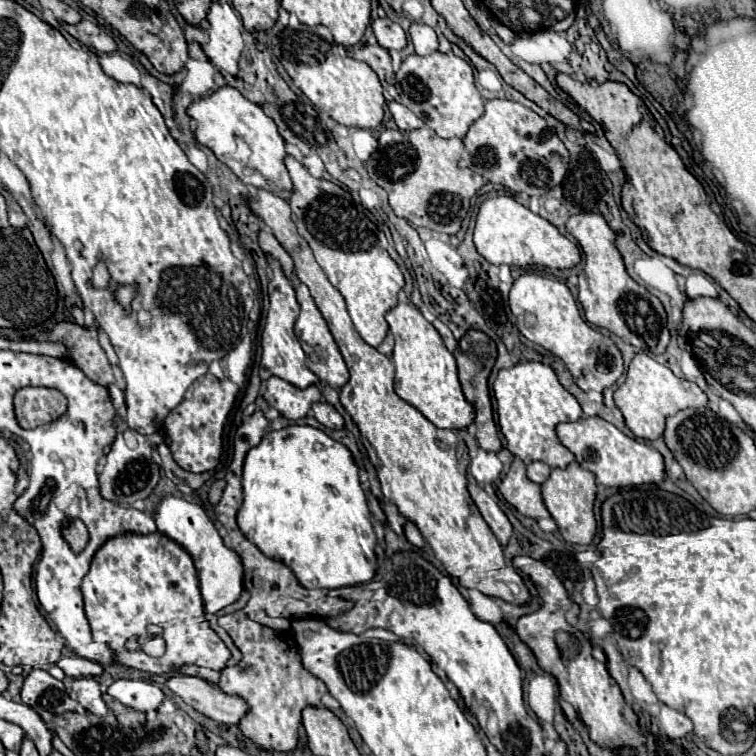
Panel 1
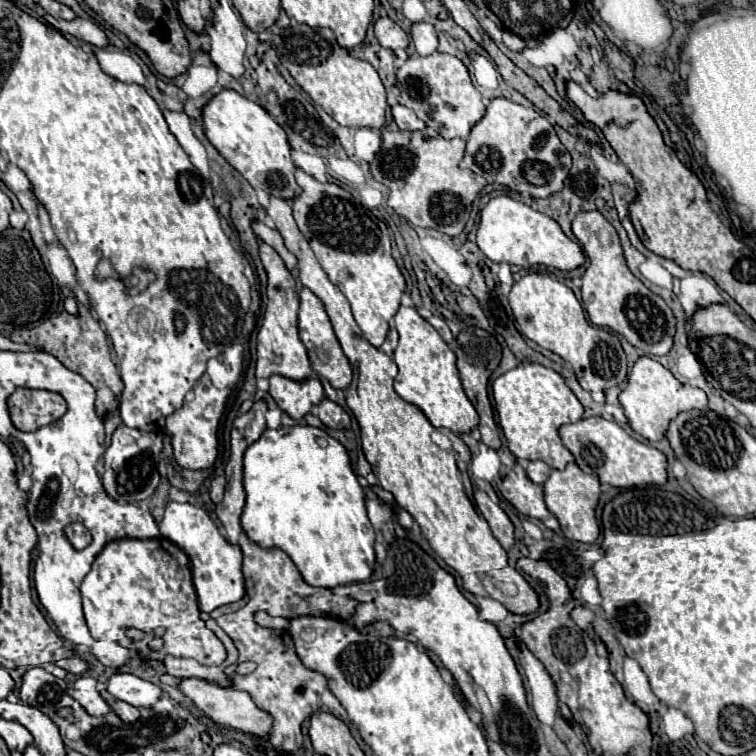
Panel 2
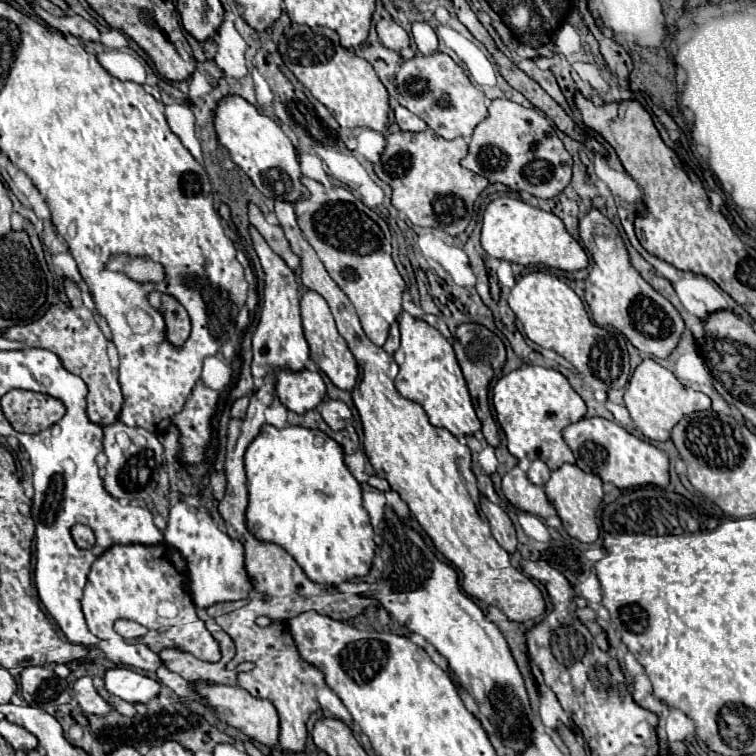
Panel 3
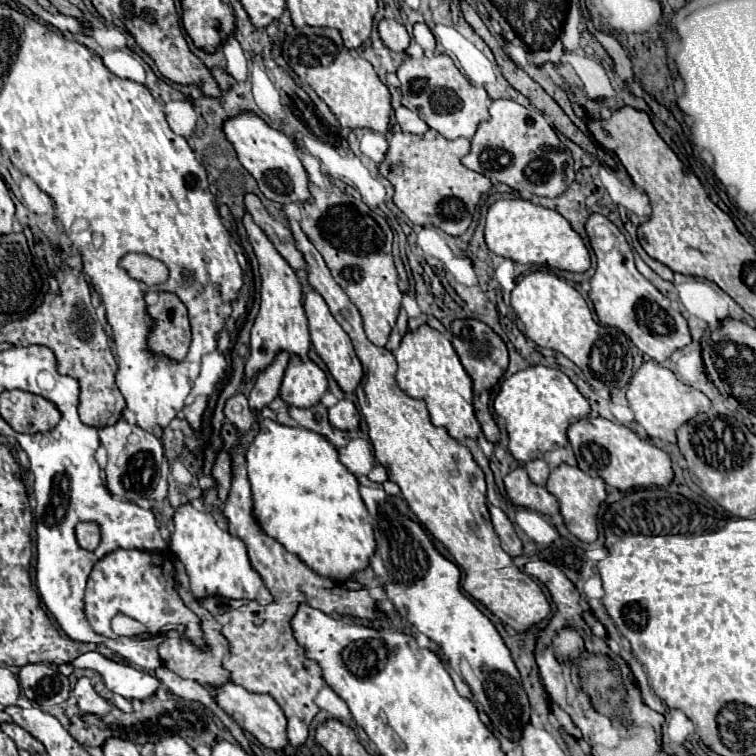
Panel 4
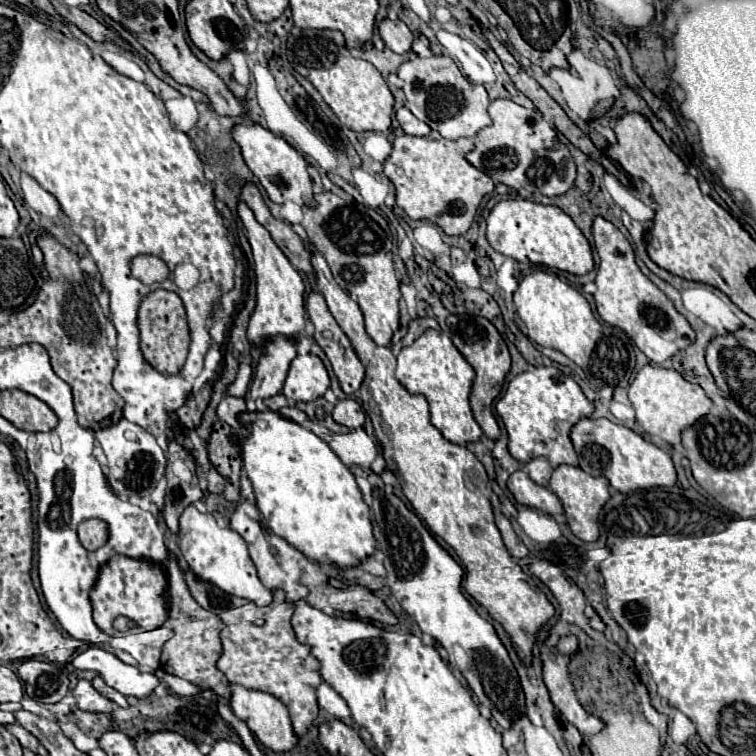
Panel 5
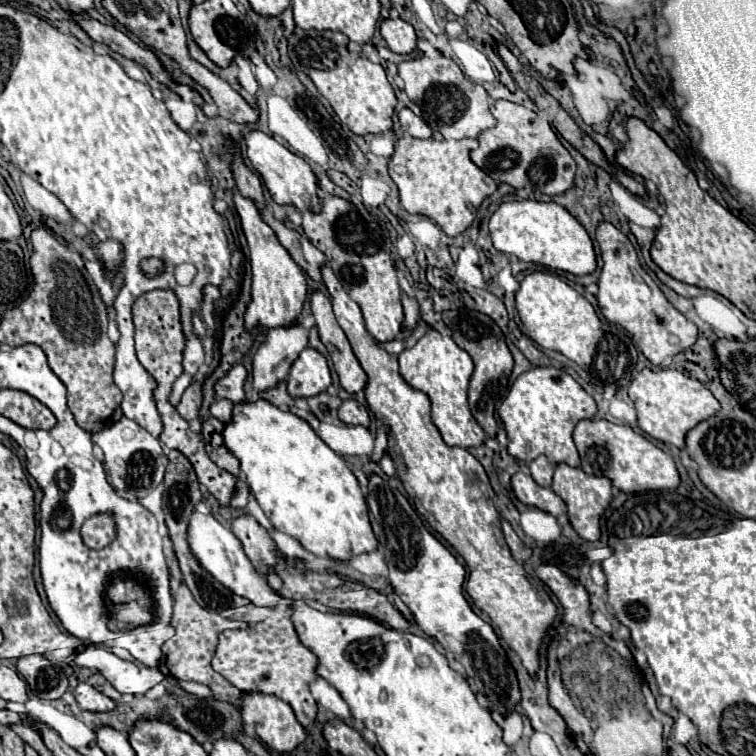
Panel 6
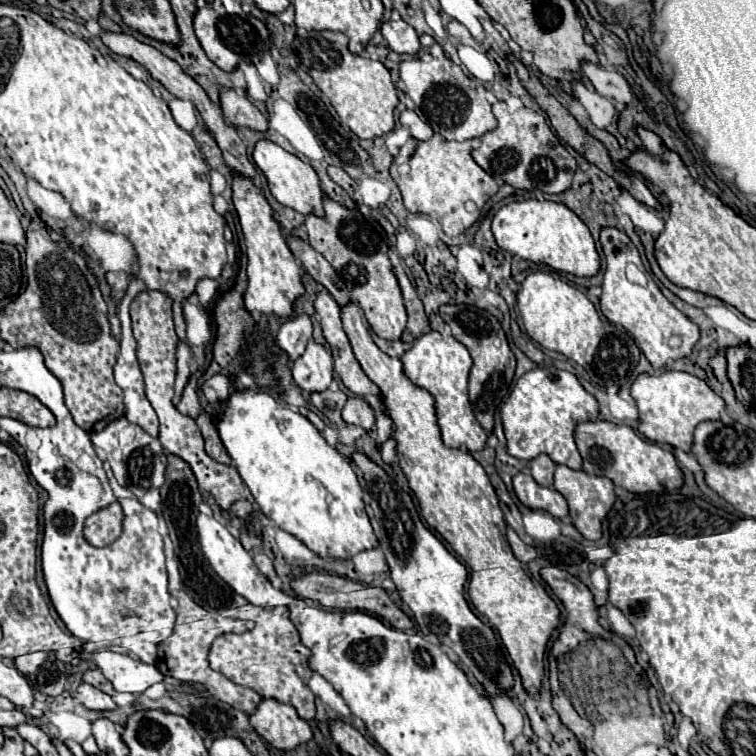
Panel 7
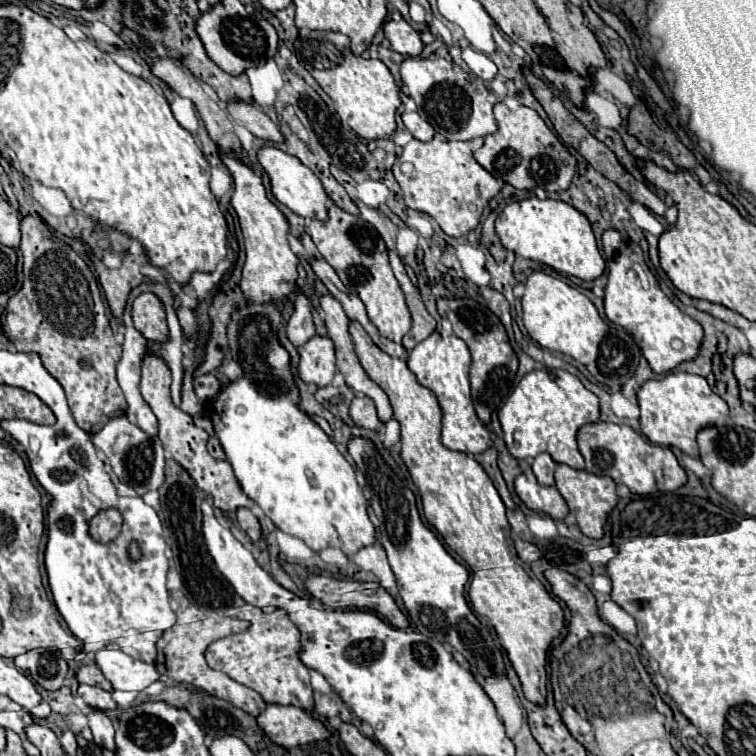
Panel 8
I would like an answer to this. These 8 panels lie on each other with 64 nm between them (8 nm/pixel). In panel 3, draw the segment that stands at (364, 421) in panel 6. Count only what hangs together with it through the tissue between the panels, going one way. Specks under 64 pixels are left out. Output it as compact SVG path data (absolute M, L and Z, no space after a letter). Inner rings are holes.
M324 400L318 410L332 430L344 430L352 426L352 412L340 400Z

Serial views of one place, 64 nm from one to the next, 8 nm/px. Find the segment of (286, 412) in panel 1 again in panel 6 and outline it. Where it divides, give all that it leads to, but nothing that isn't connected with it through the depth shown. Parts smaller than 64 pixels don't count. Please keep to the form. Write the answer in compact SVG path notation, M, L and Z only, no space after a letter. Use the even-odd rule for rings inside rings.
M314 348L302 350L288 374L288 394L292 398L310 398L330 386L330 368L326 358Z

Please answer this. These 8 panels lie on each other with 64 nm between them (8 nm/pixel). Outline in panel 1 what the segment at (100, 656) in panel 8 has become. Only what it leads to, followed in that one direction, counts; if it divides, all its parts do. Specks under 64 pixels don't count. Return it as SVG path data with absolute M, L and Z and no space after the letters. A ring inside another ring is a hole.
M126 678L116 680L108 688L108 694L114 700L118 700L124 706L138 710L138 712L156 710L164 700L164 694L156 684L150 684L150 682L144 682L144 680L126 680Z

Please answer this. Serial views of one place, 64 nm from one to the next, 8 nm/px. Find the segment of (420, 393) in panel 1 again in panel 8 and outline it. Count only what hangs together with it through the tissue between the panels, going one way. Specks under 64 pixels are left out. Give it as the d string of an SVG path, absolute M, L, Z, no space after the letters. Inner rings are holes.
M432 332L426 340L418 342L406 360L410 372L416 376L416 380L432 390L440 402L442 408L442 444L450 450L466 452L466 454L480 454L490 446L490 432L486 426L478 420L472 396L470 396L470 352L468 346L456 338L454 334L444 338L438 332Z

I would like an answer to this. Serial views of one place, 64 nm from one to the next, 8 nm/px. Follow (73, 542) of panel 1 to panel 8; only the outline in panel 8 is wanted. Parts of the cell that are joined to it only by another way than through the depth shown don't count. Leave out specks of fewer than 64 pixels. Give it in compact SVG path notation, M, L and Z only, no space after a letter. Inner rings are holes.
M108 508L108 510L100 510L90 522L88 522L88 532L90 536L100 542L100 544L108 544L112 542L122 528L122 514L116 508Z

